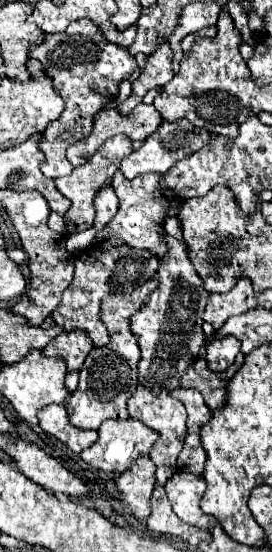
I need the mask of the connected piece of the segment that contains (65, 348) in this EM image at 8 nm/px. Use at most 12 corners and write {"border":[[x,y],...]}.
{"border":[[64,331],[42,353],[82,369],[92,349],[88,333]]}

